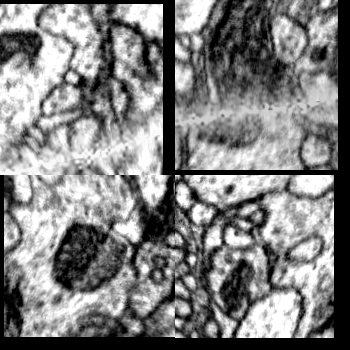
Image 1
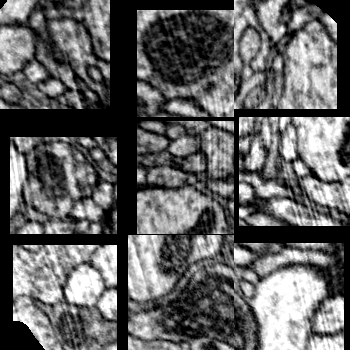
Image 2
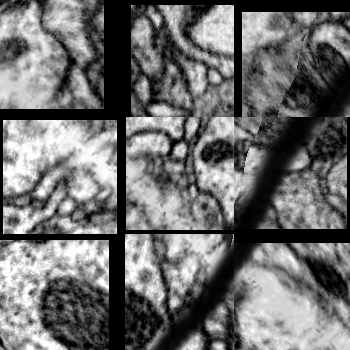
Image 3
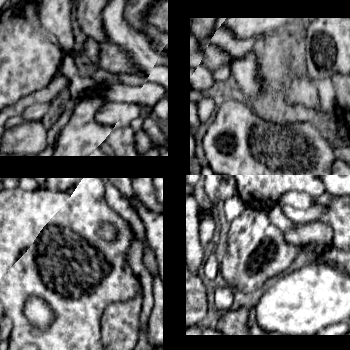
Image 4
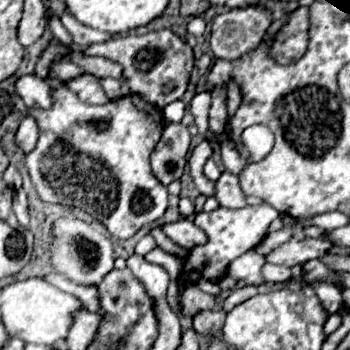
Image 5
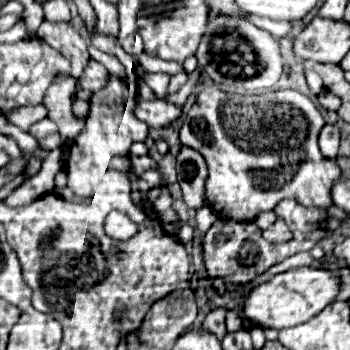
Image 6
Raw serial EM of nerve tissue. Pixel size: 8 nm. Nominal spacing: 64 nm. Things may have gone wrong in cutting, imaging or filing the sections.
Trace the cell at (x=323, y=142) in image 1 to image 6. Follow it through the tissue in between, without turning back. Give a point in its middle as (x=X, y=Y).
(x=329, y=138)

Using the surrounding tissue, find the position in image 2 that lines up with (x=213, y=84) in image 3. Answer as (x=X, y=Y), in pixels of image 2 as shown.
(x=241, y=265)

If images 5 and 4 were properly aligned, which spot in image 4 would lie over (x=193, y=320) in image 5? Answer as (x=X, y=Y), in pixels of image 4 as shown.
(x=88, y=43)

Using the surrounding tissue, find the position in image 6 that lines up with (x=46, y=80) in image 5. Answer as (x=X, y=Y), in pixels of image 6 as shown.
(x=330, y=209)

